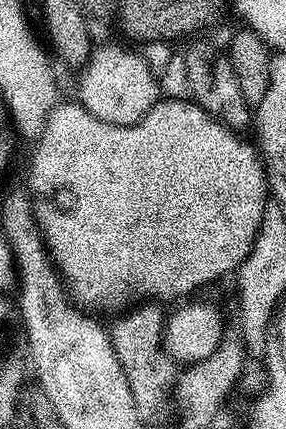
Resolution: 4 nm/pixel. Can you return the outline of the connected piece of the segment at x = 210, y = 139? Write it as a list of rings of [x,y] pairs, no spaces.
[[[161,98],[140,120],[129,126],[101,122],[101,118],[93,118],[78,102],[59,102],[55,105],[48,114],[38,139],[34,141],[35,149],[31,152],[31,165],[27,168],[26,187],[33,197],[31,209],[35,215],[35,223],[43,234],[43,243],[47,245],[47,252],[55,264],[55,271],[59,273],[67,289],[67,295],[76,308],[99,314],[97,312],[109,311],[114,304],[130,305],[140,299],[139,295],[151,302],[175,299],[178,301],[180,298],[190,297],[199,286],[219,282],[226,272],[231,274],[238,269],[257,238],[263,221],[263,211],[269,203],[267,173],[260,153],[252,141],[250,144],[239,136],[242,135],[238,131],[226,128],[220,120],[216,120],[205,109],[187,98]]]

